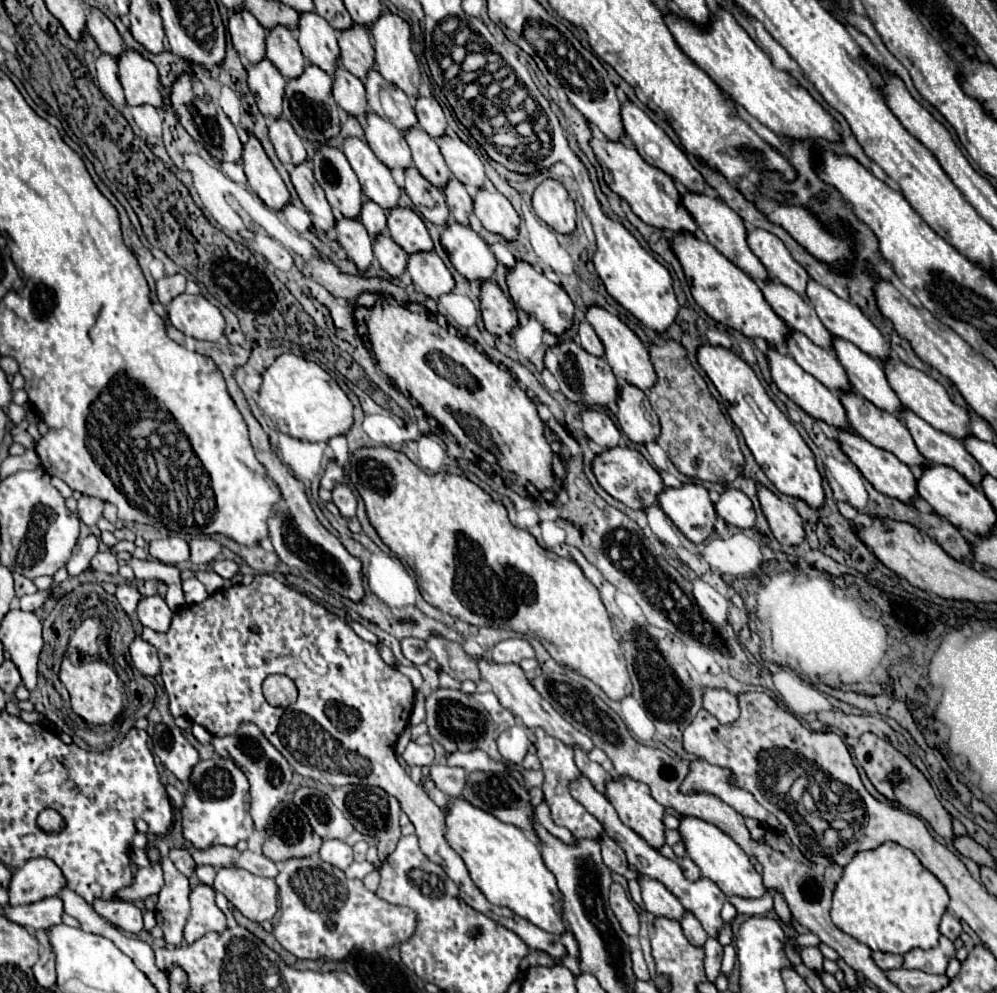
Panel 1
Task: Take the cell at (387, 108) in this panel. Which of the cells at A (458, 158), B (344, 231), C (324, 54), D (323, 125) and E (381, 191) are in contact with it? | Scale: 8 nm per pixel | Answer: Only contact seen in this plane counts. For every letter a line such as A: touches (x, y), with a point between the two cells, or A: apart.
A: apart
B: apart
C: apart
D: apart
E: apart

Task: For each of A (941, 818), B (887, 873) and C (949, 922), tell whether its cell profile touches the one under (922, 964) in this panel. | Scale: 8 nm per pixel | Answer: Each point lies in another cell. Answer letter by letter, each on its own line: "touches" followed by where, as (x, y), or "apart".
A: apart
B: touches (923, 949)
C: touches (947, 938)

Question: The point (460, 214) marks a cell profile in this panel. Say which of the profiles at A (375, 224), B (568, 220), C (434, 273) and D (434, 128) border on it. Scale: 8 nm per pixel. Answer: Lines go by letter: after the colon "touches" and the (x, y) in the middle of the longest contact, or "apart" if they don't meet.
A: apart
B: apart
C: apart
D: apart

